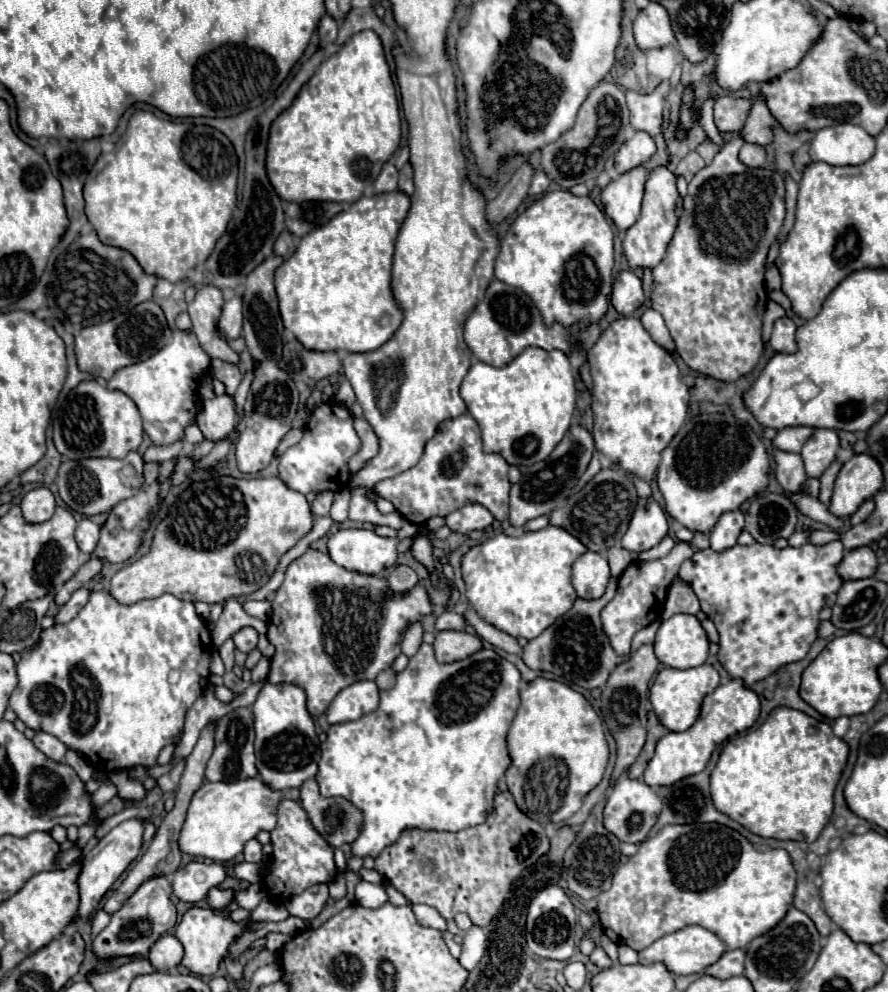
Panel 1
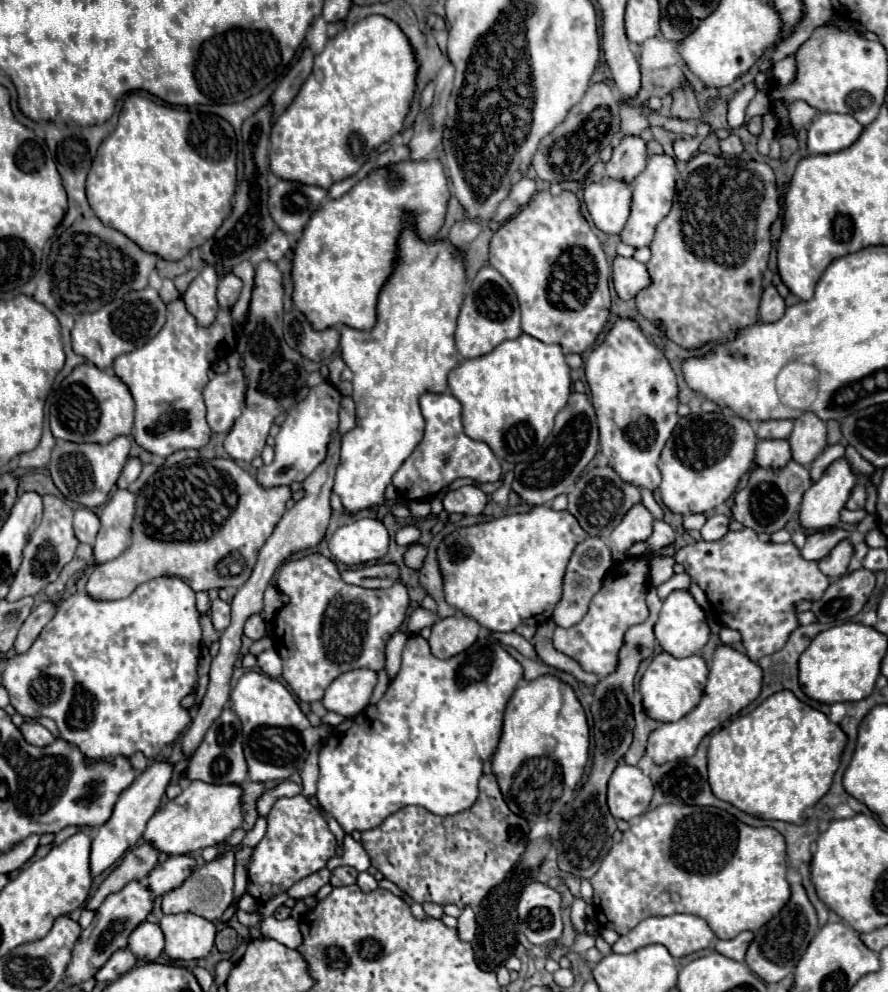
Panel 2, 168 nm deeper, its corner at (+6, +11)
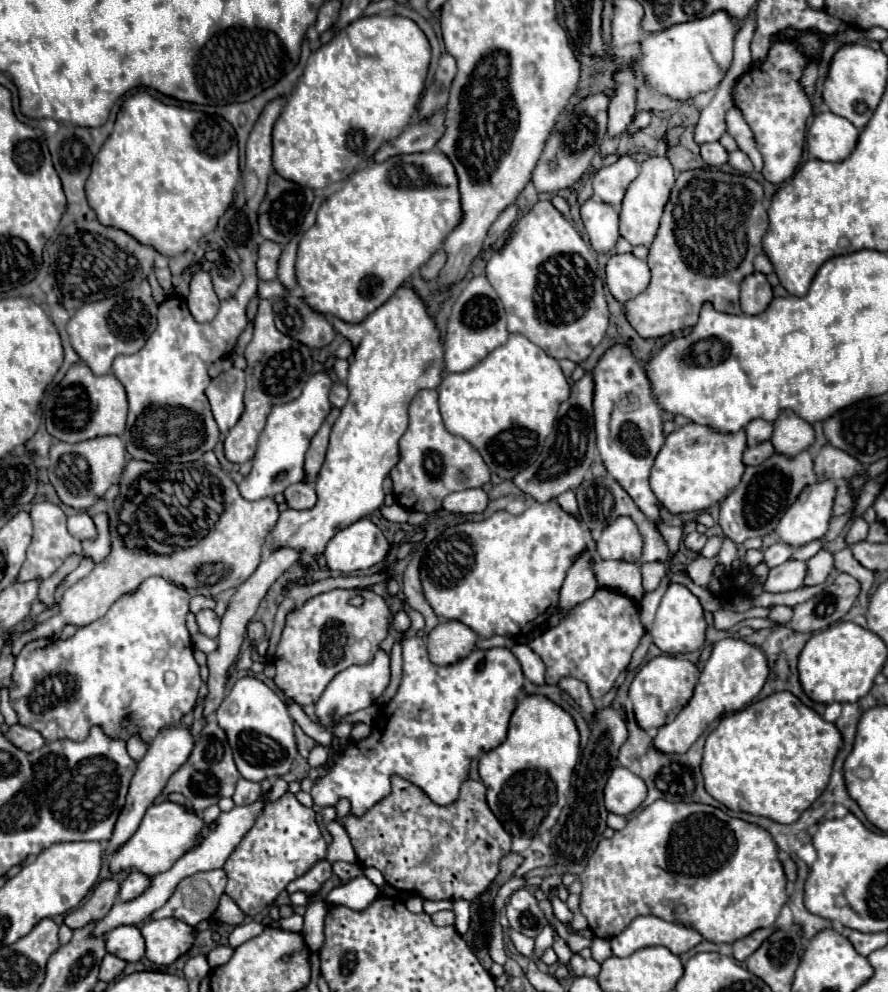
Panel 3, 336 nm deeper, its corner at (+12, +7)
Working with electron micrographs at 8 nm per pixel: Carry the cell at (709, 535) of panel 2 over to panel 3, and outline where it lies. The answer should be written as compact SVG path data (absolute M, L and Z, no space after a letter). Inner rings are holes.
M694 531L694 533L690 533L690 535L686 537L686 547L692 549L692 551L696 551L696 553L704 547L704 543L706 543L706 535L702 535L702 533L698 533L698 531Z

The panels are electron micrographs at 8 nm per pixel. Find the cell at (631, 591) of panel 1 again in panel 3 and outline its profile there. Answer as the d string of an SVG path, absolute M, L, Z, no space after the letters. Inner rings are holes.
M600 587L588 601L576 605L566 615L566 619L562 619L560 625L556 625L556 627L548 629L546 633L542 633L540 637L536 637L530 647L532 647L532 651L536 651L542 657L542 661L546 665L546 683L548 685L556 685L562 677L576 677L588 685L594 699L602 699L610 691L610 687L616 681L616 677L620 675L620 671L624 667L628 667L632 653L638 647L642 635L644 635L644 625L640 621L638 603L624 593L618 593L608 587Z

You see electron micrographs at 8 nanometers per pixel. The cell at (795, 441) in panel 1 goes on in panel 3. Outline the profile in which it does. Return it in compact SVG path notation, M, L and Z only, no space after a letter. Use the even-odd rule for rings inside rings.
M754 419L746 425L746 435L748 435L748 447L754 447L762 441L770 441L774 433L774 425L764 421L764 419Z

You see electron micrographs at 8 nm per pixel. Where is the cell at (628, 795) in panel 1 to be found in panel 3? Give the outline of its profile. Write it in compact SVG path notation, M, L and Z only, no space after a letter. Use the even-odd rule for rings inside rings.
M616 767L604 789L604 803L610 813L628 817L646 799L646 783L626 767Z

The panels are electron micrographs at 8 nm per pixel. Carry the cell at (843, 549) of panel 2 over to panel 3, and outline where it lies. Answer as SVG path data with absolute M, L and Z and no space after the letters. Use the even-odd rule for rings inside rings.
M820 549L806 563L808 563L808 573L806 573L804 585L820 585L820 583L824 583L826 577L830 575L830 571L834 569L834 557L832 557L832 553L828 549Z

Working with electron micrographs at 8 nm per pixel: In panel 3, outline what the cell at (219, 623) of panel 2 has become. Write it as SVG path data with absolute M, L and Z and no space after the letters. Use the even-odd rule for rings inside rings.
M202 609L200 613L196 613L196 621L200 627L200 633L216 639L218 631L220 631L220 617L216 615L216 611L212 609Z

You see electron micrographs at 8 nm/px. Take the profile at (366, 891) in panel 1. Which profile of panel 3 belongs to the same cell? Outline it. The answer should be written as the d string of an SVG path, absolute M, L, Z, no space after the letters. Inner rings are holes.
M356 877L344 887L336 887L327 895L329 906L348 905L352 909L364 909L378 897L378 887L366 877Z

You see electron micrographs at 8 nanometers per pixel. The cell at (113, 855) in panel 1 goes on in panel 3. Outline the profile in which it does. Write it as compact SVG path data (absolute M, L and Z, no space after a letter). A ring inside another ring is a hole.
M182 727L162 729L158 733L158 737L150 743L144 759L138 763L138 769L136 769L136 773L134 773L134 777L130 781L130 789L128 789L128 795L126 795L126 805L122 807L122 813L118 815L118 821L114 825L114 833L112 833L110 841L106 843L106 849L104 849L106 857L110 857L110 853L114 853L114 849L118 849L118 845L122 845L122 841L128 841L134 835L134 829L138 829L146 809L164 791L170 775L174 771L178 771L180 765L188 759L192 747L194 747L194 741L192 741L190 729L182 729Z

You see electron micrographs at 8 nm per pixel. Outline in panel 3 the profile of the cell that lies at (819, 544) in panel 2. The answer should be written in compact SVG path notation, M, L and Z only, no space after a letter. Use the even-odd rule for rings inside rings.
M788 559L786 563L770 569L764 589L772 591L772 593L794 591L804 585L804 577L806 577L806 561Z

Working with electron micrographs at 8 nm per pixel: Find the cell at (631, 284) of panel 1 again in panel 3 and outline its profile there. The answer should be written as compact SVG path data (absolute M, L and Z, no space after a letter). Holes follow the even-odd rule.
M612 255L606 263L606 285L616 301L626 303L650 285L650 269L646 261L628 255Z

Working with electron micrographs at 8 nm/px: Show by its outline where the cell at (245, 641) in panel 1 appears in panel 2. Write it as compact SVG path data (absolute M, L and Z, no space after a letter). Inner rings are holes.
M252 615L252 617L246 621L244 635L246 635L246 637L250 637L252 641L262 639L262 637L266 637L266 635L268 635L268 631L266 631L266 623L264 623L262 615Z

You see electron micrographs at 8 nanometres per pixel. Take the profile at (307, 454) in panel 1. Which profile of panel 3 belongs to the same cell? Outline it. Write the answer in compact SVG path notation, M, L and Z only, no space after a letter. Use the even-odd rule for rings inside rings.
M316 373L308 379L300 397L296 397L294 401L290 401L286 405L276 405L272 409L272 413L268 415L266 427L260 435L254 467L248 473L248 477L238 485L244 499L254 501L254 499L262 499L262 497L274 497L276 493L282 493L288 485L294 485L294 483L302 481L302 477L304 477L302 465L304 465L304 455L310 447L310 439L320 429L322 421L328 417L328 413L332 409L330 401L328 401L330 389L332 389L330 375L328 373ZM282 469L286 471L286 479L278 481L278 483L272 481L274 475Z

